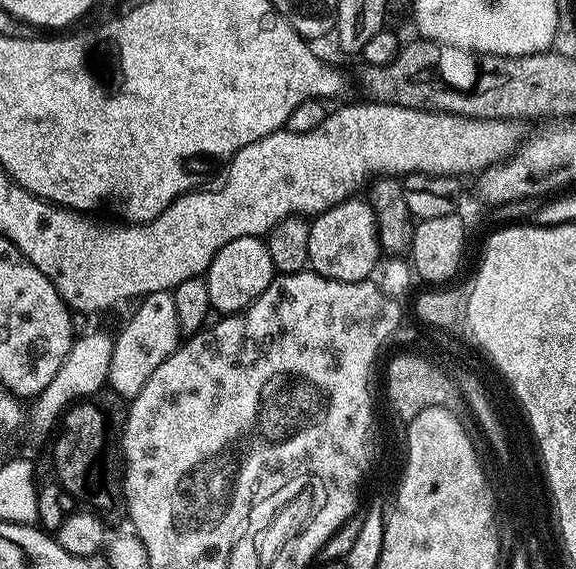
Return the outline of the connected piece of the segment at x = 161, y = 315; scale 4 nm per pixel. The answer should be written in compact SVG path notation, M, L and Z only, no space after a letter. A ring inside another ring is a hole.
M170 291L148 293L138 302L135 314L123 325L119 334L114 334L113 359L109 363L107 385L115 388L120 398L133 399L149 383L149 375L173 355L173 351L181 344L181 334L177 323L177 306L173 304Z

